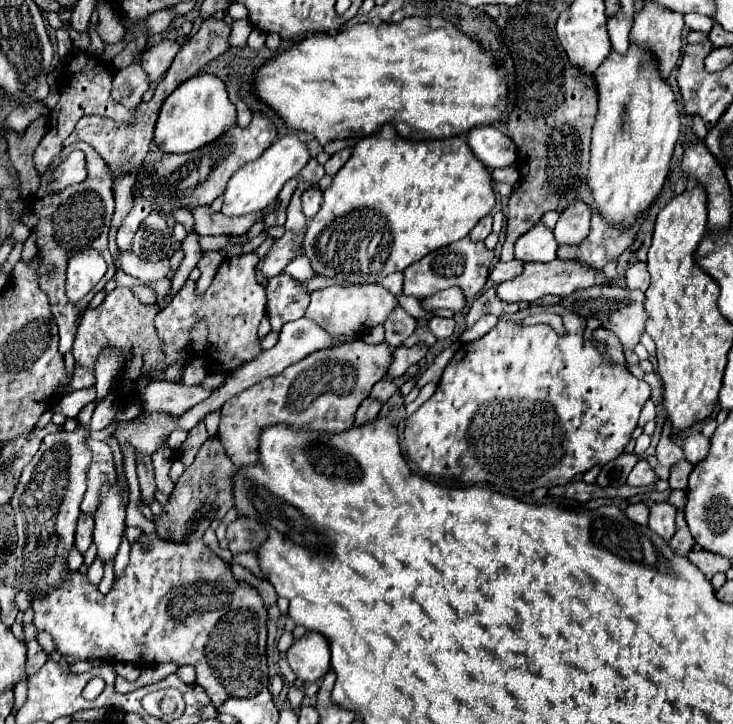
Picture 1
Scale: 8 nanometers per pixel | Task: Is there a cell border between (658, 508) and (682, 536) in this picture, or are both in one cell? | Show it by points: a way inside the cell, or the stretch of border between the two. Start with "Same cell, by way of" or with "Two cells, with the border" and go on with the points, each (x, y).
Two cells, with the border (668, 543), (676, 531), (676, 514), (678, 510)

